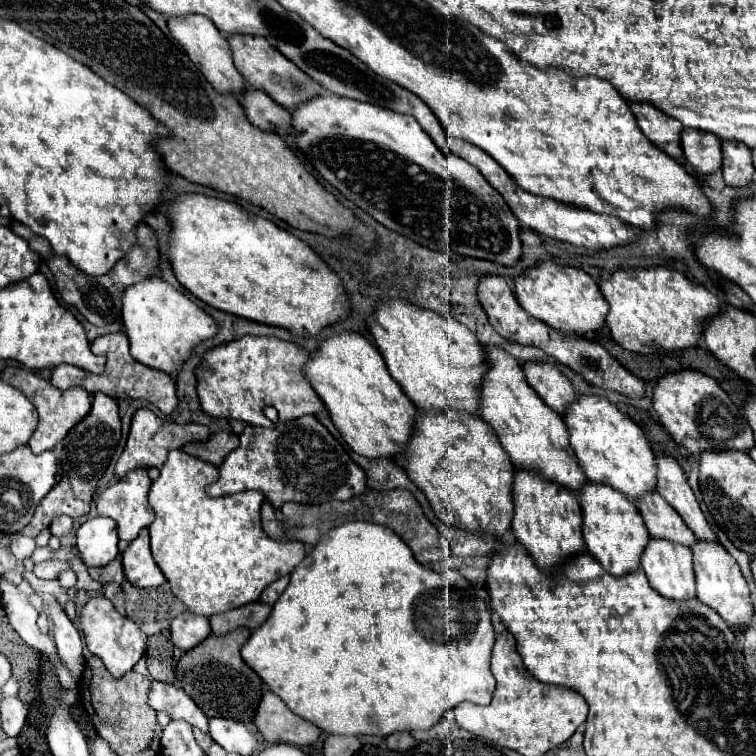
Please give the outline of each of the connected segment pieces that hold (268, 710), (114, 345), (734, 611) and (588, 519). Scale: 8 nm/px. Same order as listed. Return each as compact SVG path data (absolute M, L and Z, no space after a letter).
M269 690L265 692L265 698L261 698L255 724L263 738L271 744L311 746L321 736L321 730L315 724L293 714L287 704Z
M117 332L117 334L105 334L105 336L99 336L93 344L93 352L97 354L103 354L107 358L107 366L105 366L105 372L103 374L89 374L85 370L79 370L75 366L69 366L69 364L59 364L55 370L53 370L53 376L51 376L51 384L59 390L67 390L71 386L81 386L85 388L87 392L95 394L95 392L103 392L103 394L109 394L111 398L115 400L123 400L123 398L141 398L141 400L147 400L151 404L155 404L163 414L171 414L175 408L177 408L177 386L175 386L175 380L161 372L161 370L153 370L137 360L131 358L129 354L129 342L127 342L127 336L123 332Z
M697 540L691 546L691 552L697 578L697 598L707 606L713 606L731 628L741 628L749 624L753 616L753 606L749 600L747 582L741 576L735 558L719 542L707 542L707 540Z
M585 480L579 490L579 504L583 512L583 538L589 554L593 554L597 562L601 562L601 566L605 566L605 570L613 576L637 570L641 550L645 542L649 542L649 532L645 532L647 528L635 502L607 484Z

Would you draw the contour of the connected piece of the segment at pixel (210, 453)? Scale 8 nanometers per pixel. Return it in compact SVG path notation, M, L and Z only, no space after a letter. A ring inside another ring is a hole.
M217 432L207 442L189 442L183 446L183 452L201 458L205 462L211 462L213 466L221 466L225 456L239 446L239 436L233 432Z

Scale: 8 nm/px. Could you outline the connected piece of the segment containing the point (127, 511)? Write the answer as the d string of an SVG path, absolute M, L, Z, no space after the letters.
M137 468L137 470L131 470L125 478L117 480L115 484L111 484L107 490L103 490L99 494L99 498L95 502L97 504L97 514L99 516L109 516L117 522L117 532L119 532L121 540L131 542L133 538L137 538L141 528L145 528L153 522L155 514L153 514L153 508L147 504L149 486L151 486L151 480L147 476L147 470Z

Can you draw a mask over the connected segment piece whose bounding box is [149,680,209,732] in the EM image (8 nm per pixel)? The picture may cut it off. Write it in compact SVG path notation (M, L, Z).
M157 680L151 682L151 694L149 694L149 706L157 712L167 712L173 720L185 720L191 726L199 728L201 732L209 732L209 718L203 714L203 710L189 698L183 688L161 684Z

